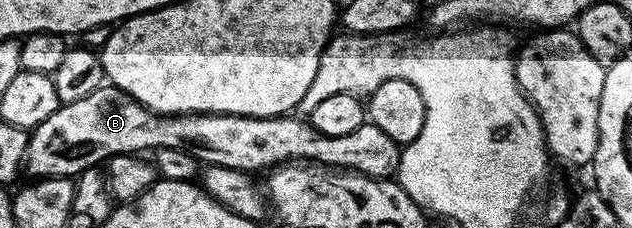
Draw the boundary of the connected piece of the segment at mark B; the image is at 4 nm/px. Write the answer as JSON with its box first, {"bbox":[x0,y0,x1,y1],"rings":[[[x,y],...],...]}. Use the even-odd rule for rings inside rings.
{"bbox":[25,84,401,180],"rings":[[[104,84],[98,86],[93,92],[89,92],[89,96],[85,96],[82,100],[75,100],[73,102],[64,102],[55,109],[53,116],[49,116],[49,120],[45,120],[34,130],[30,131],[27,139],[27,156],[25,159],[25,170],[32,175],[32,179],[38,180],[41,178],[70,178],[74,179],[76,176],[83,176],[87,173],[86,170],[90,166],[106,163],[107,159],[112,158],[115,154],[133,154],[138,155],[140,152],[154,152],[161,148],[175,148],[186,150],[193,157],[199,159],[200,163],[208,166],[224,166],[225,168],[237,169],[246,172],[256,172],[255,170],[263,170],[262,172],[270,171],[276,166],[294,163],[296,160],[306,160],[311,164],[318,164],[320,166],[330,166],[341,170],[355,170],[358,174],[367,174],[370,178],[386,178],[390,179],[392,176],[399,173],[399,155],[401,147],[398,142],[393,140],[393,136],[388,136],[385,132],[381,132],[381,128],[365,124],[361,128],[356,128],[354,132],[349,132],[349,136],[325,136],[321,132],[317,132],[311,127],[310,121],[304,120],[303,122],[296,116],[280,116],[278,118],[250,118],[249,116],[241,116],[240,114],[172,114],[170,116],[165,114],[154,114],[149,108],[145,108],[133,96],[129,96],[121,88]]]}

